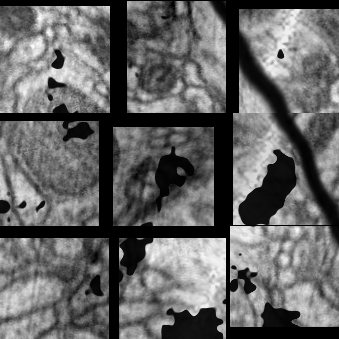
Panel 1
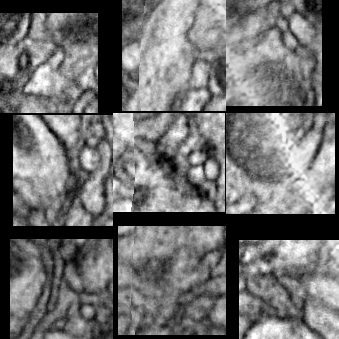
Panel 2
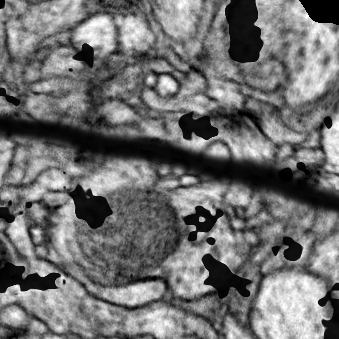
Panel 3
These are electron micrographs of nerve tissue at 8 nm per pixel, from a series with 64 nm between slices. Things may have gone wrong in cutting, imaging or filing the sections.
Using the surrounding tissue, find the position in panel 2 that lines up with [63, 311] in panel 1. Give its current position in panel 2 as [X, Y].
[295, 307]

